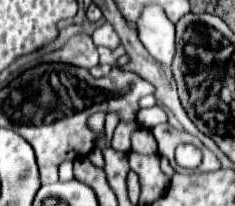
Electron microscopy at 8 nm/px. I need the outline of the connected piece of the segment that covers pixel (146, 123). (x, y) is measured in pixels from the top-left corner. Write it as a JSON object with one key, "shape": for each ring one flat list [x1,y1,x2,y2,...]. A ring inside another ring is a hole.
{"shape":[[156,106,143,108,138,111,136,120,144,128,152,129,155,126,167,122,167,115,161,112]]}

